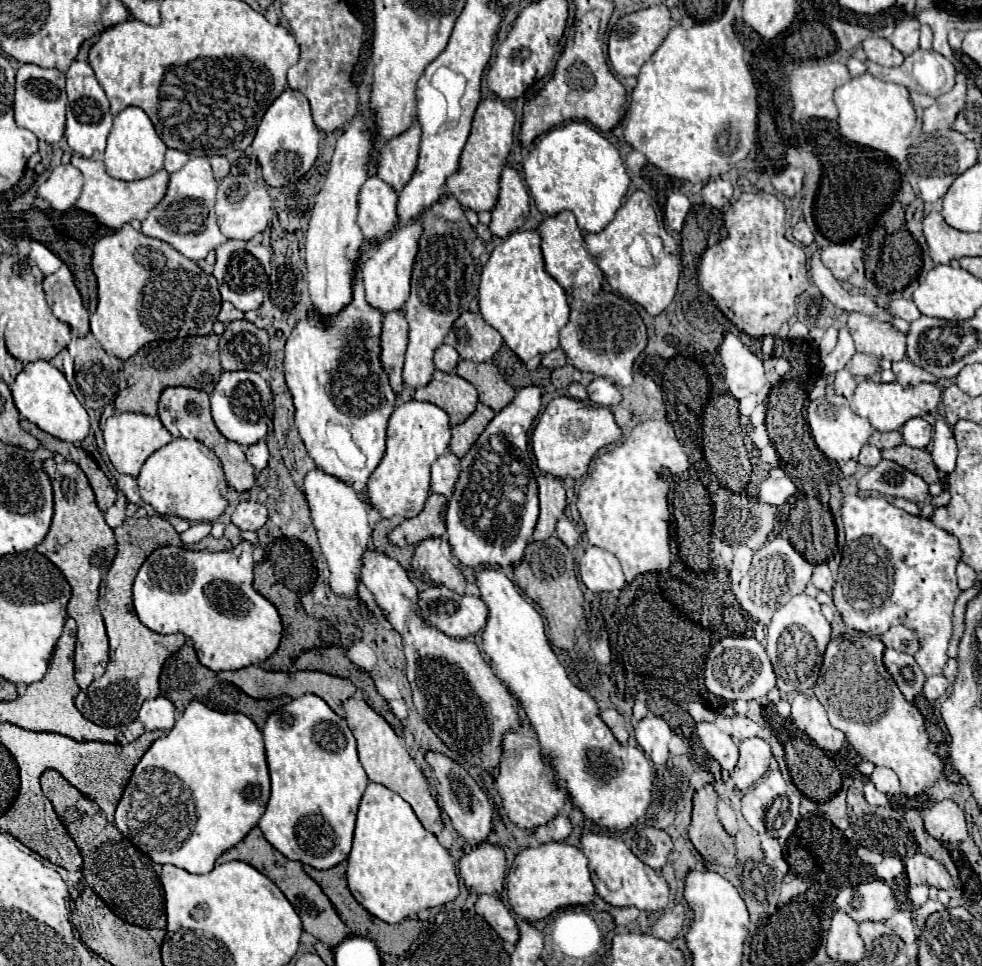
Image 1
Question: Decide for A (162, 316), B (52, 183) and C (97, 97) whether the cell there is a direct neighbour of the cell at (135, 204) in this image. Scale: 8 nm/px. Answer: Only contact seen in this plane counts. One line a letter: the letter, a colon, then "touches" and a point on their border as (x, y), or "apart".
A: touches (122, 225)
B: touches (82, 185)
C: touches (84, 157)

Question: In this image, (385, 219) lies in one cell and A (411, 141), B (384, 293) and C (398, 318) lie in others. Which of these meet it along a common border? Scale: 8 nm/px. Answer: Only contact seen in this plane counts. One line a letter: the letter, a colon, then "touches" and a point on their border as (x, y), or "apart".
A: touches (386, 183)
B: touches (385, 240)
C: apart

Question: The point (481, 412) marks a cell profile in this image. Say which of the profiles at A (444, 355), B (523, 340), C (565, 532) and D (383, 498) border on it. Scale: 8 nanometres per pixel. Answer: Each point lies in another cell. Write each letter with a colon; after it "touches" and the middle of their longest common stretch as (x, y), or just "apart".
A: apart
B: apart
C: apart
D: touches (450, 437)

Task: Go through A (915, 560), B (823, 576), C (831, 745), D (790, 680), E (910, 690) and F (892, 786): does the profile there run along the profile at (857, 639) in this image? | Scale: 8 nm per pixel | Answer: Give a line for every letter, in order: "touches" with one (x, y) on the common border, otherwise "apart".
A: touches (864, 633)
B: apart
C: touches (827, 717)
D: touches (821, 663)
E: touches (894, 679)
F: touches (895, 774)

